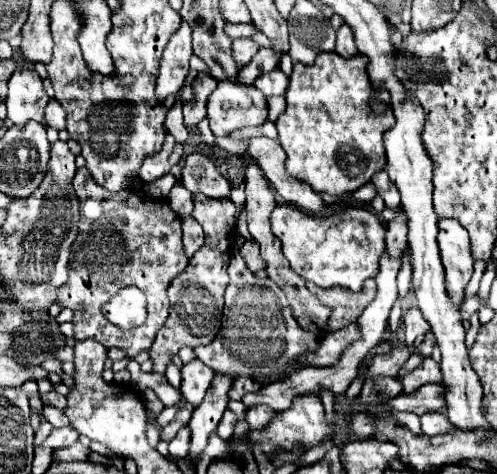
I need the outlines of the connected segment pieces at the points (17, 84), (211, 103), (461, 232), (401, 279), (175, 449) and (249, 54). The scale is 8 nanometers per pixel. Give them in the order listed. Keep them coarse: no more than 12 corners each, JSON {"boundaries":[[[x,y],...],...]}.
{"boundaries":[[[36,70],[8,80],[8,118],[44,124],[48,96]],[[218,82],[208,100],[214,136],[268,122],[253,85]],[[450,218],[438,222],[448,296],[462,308],[472,276],[468,232]],[[404,254],[404,264],[398,272],[400,296],[410,292],[410,256]],[[188,426],[180,428],[168,444],[178,458],[188,456]],[[248,38],[232,42],[236,66],[244,68],[258,52]]]}

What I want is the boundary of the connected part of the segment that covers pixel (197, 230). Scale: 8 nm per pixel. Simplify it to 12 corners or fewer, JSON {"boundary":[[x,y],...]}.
{"boundary":[[192,216],[182,218],[184,252],[192,258],[204,232]]}

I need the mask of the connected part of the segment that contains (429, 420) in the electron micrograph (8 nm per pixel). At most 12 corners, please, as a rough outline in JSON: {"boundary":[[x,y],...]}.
{"boundary":[[440,412],[420,416],[422,432],[428,436],[454,430]]}

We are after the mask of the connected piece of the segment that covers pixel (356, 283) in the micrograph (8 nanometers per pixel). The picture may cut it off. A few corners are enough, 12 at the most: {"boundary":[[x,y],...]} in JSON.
{"boundary":[[372,210],[270,222],[290,268],[356,292],[378,274],[386,228]]}

